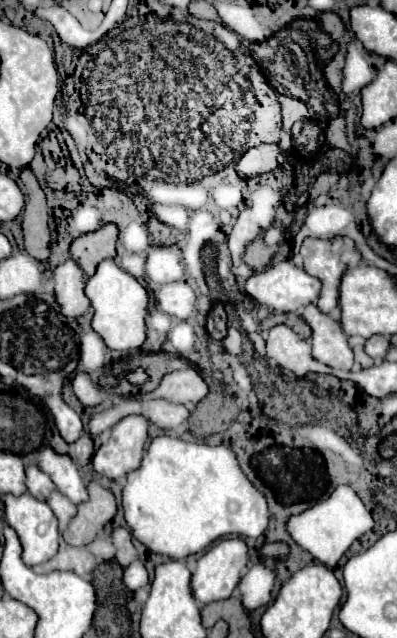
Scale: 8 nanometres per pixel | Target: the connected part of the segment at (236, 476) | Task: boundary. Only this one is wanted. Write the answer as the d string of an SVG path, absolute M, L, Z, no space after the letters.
M158 436L152 440L150 448L146 450L144 458L142 458L142 464L138 470L132 470L128 474L128 480L126 480L126 486L124 486L124 494L122 494L122 508L124 508L124 518L134 534L136 540L140 540L150 552L154 554L162 554L162 556L170 556L174 560L184 560L192 554L198 554L198 552L204 552L212 542L216 542L218 538L222 536L232 536L232 534L238 534L238 536L248 536L248 538L258 538L264 534L264 530L268 528L270 524L270 510L268 510L268 502L266 502L266 496L246 478L246 474L242 472L240 464L238 464L238 458L236 454L232 452L232 448L228 446L208 446L208 444L198 444L198 442L184 442L180 438L174 438L174 436Z

